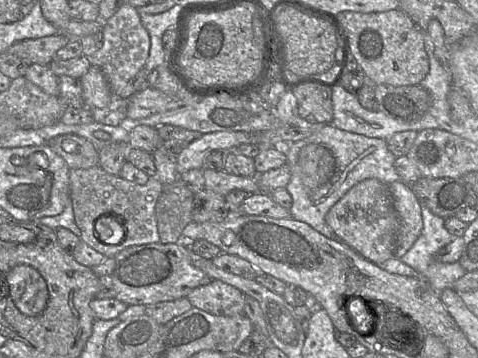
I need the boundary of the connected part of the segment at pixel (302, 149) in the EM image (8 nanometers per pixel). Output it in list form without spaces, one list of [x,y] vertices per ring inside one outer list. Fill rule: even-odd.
[[[332,124],[291,144],[286,156],[290,171],[286,189],[292,197],[290,218],[307,223],[329,239],[344,243],[326,224],[327,212],[363,180],[375,178],[385,185],[401,181],[394,167],[395,159],[385,140],[344,131]]]

